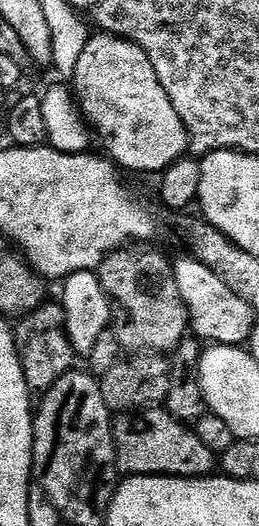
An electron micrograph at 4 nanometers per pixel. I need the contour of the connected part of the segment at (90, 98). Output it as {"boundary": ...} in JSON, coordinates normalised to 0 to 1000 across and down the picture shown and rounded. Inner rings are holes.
{"boundary":[[[367,68],[340,76],[328,99],[297,118],[305,135],[282,148],[286,186],[301,192],[363,259],[398,266],[398,276],[413,281],[409,297],[440,306],[463,323],[510,321],[521,329],[625,331],[633,321],[683,300],[710,297],[730,283],[722,245],[699,234],[699,219],[683,219],[653,181],[637,181],[637,165],[622,165],[622,150],[606,150],[606,135],[591,135],[591,120],[575,105],[544,97],[544,89],[479,70]]]}

